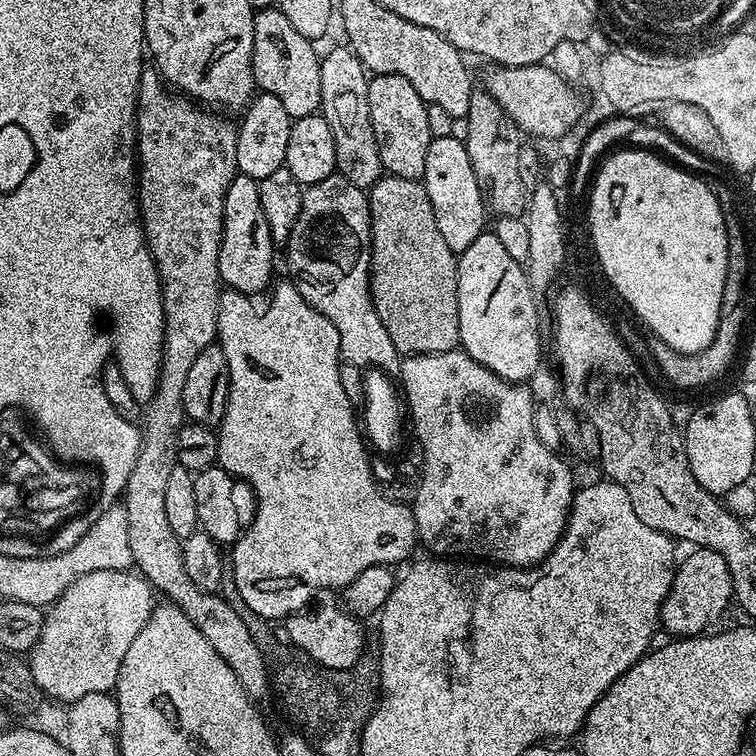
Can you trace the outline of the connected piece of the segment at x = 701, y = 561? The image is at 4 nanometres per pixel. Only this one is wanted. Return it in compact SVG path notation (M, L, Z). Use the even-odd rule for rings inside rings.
M696 548L688 557L679 561L676 576L672 580L666 598L660 604L659 627L664 628L672 638L698 636L711 620L724 612L724 607L733 603L732 579L726 566L726 558L709 548Z

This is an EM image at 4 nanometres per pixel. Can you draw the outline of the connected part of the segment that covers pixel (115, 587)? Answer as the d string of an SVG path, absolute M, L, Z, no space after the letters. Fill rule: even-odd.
M94 570L94 574L78 578L78 582L70 585L56 599L56 603L47 609L42 634L27 657L34 682L38 682L41 693L45 697L53 696L54 699L66 700L65 702L76 701L86 694L111 693L116 687L122 658L126 658L126 650L130 650L130 642L138 638L138 630L142 630L150 618L154 607L152 596L154 597L152 585L132 570Z

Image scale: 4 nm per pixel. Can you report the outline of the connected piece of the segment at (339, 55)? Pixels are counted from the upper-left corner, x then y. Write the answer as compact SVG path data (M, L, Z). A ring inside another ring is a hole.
M347 46L332 48L320 56L320 112L330 126L330 134L334 134L336 172L365 190L374 187L384 172L370 122L369 79L364 63Z

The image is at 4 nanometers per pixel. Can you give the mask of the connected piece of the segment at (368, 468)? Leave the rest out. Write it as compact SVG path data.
M291 282L271 285L267 294L245 294L231 290L221 291L218 302L218 322L216 323L216 335L220 348L226 354L228 363L228 405L218 425L218 464L225 468L237 481L246 483L252 487L256 495L256 513L252 521L247 521L246 527L241 531L236 543L231 545L232 560L230 556L230 579L236 583L238 594L242 594L242 602L254 610L263 620L280 622L289 614L297 611L298 605L288 600L288 591L291 588L338 588L344 590L367 567L380 565L395 566L399 560L404 560L412 552L412 547L417 547L416 519L411 507L404 502L387 500L383 494L381 485L372 476L372 460L368 456L365 437L362 435L361 425L357 417L348 416L350 405L346 398L346 390L342 390L340 381L340 343L338 342L338 330L334 330L334 322L298 294L296 285Z

